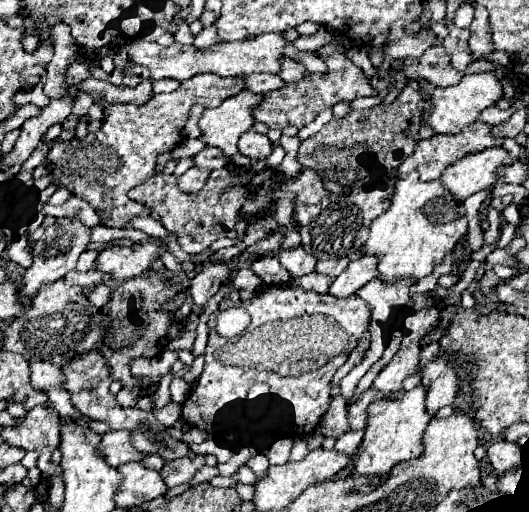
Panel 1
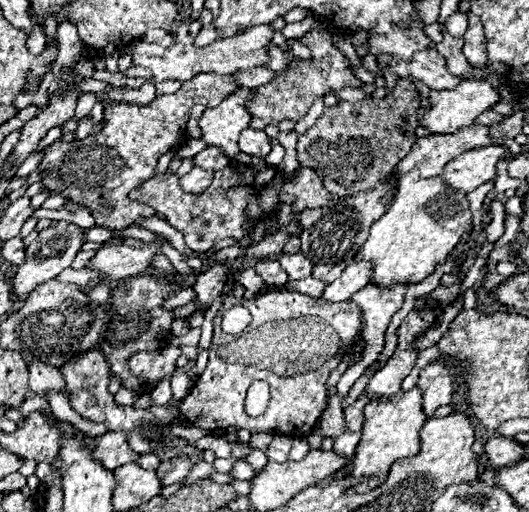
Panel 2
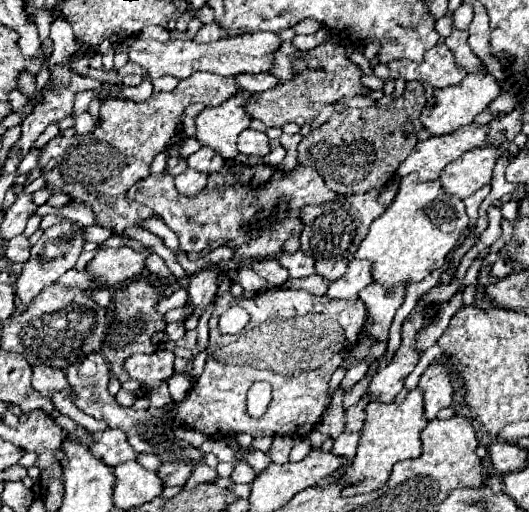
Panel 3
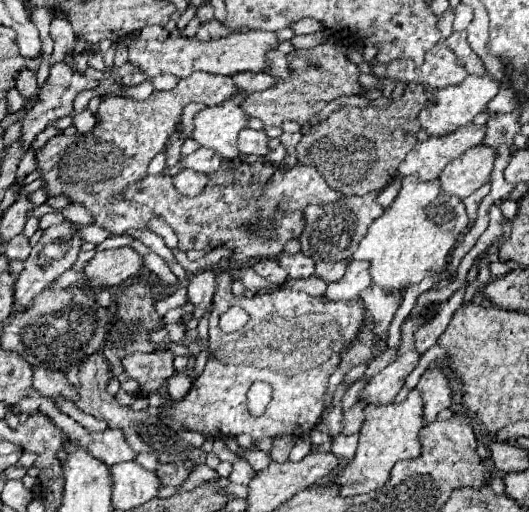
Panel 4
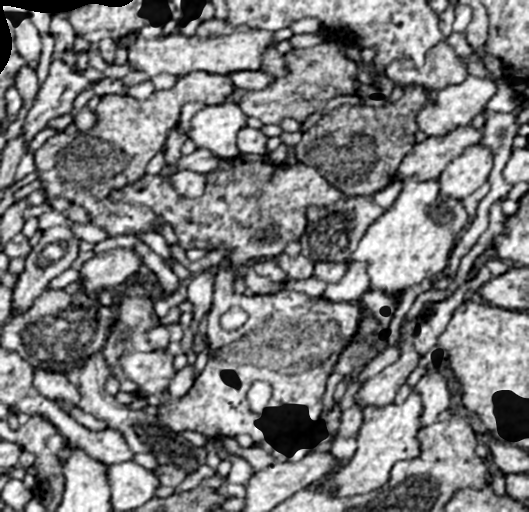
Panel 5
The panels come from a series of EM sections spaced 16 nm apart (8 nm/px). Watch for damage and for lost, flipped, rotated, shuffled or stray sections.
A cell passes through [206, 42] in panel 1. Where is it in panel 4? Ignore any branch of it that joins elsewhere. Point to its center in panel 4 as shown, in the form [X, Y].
[216, 29]

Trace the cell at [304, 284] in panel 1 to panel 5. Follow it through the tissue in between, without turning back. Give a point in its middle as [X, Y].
[314, 289]

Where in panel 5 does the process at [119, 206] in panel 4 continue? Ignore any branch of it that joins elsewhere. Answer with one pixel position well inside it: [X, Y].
[129, 132]

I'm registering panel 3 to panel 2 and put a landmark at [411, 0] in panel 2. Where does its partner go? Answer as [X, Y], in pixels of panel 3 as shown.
[421, 0]

